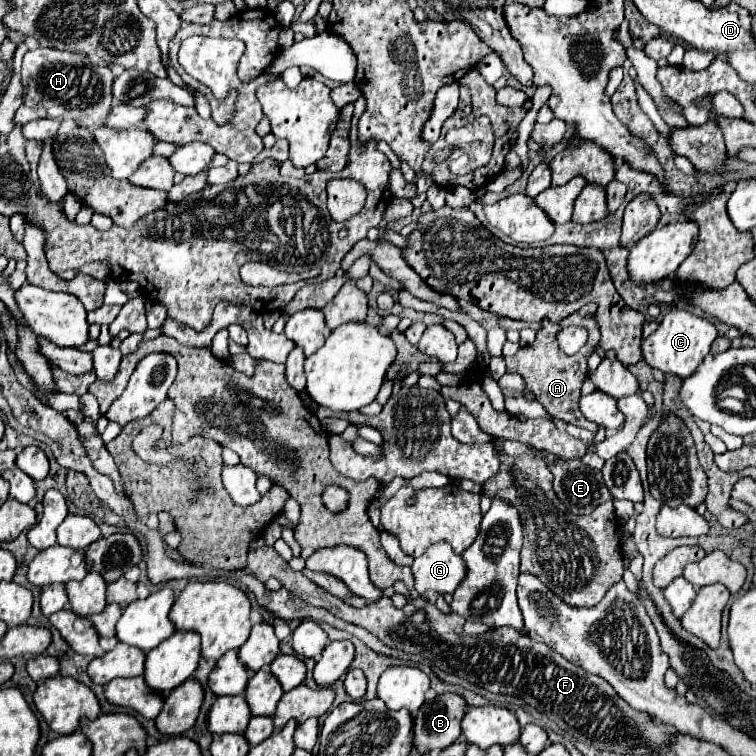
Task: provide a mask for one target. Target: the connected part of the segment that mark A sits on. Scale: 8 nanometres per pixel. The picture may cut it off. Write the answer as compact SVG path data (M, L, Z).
M589 303L581 311L569 315L565 321L557 323L559 327L567 327L567 325L587 327L589 339L575 355L569 357L555 345L555 323L545 321L545 323L541 323L541 331L537 333L535 343L521 347L513 357L505 357L507 371L519 373L523 377L525 387L535 395L535 401L539 401L553 419L561 419L565 423L591 429L595 433L598 431L598 425L583 417L579 407L577 407L577 399L581 397L581 385L583 385L583 379L587 377L587 359L599 343L599 327L597 327L597 321L595 321L596 310L597 305Z

